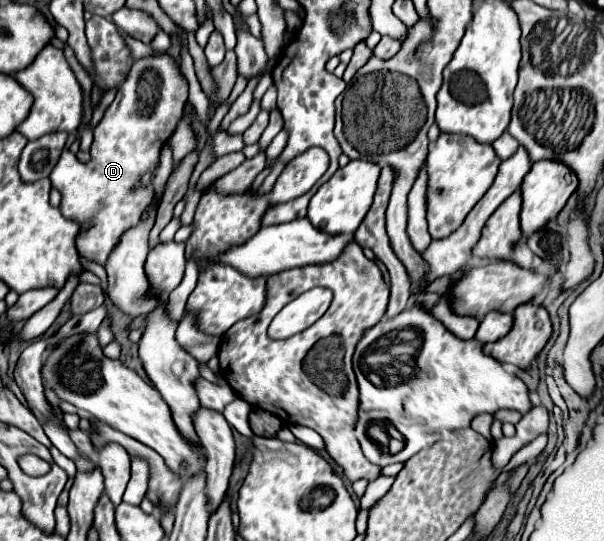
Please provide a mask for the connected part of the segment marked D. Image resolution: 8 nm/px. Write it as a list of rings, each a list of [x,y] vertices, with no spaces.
[[[152,53],[136,59],[116,99],[94,129],[90,163],[80,163],[75,154],[63,150],[60,161],[50,173],[50,181],[52,187],[62,193],[60,211],[64,217],[78,221],[80,227],[92,221],[88,233],[78,233],[76,237],[78,253],[86,259],[104,265],[120,235],[140,221],[142,211],[152,201],[152,187],[134,189],[134,183],[156,167],[160,149],[174,133],[186,101],[188,81],[180,73],[174,57],[168,53]]]

